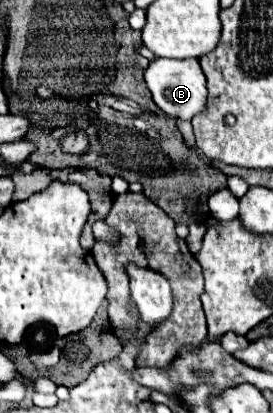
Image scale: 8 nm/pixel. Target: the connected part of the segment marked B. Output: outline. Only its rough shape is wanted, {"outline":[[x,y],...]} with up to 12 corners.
{"outline":[[155,59],[145,69],[153,101],[173,119],[205,109],[197,59]]}

